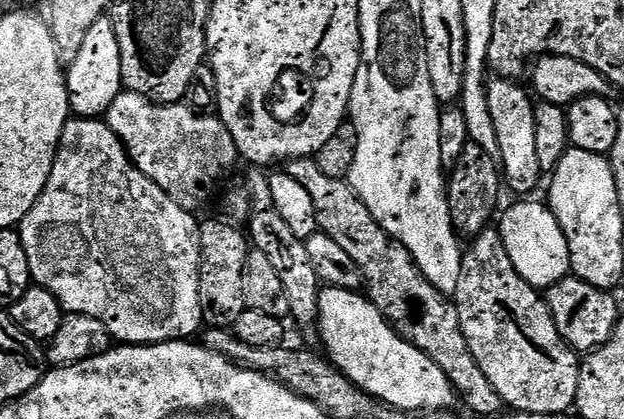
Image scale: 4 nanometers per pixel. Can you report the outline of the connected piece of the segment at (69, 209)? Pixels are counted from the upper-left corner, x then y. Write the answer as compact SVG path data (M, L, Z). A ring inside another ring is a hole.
M72 117L65 124L63 135L59 138L59 151L55 154L55 163L51 169L49 180L41 192L41 196L33 204L33 208L17 229L21 236L21 244L25 248L25 256L29 256L29 272L32 283L57 296L67 314L93 316L93 320L101 320L105 328L111 333L116 343L129 346L152 346L158 342L177 342L191 340L200 333L204 325L201 312L201 296L199 295L199 265L201 264L201 236L200 219L192 211L181 208L161 187L153 184L149 176L141 173L131 162L123 141L109 129L106 121L99 118Z

